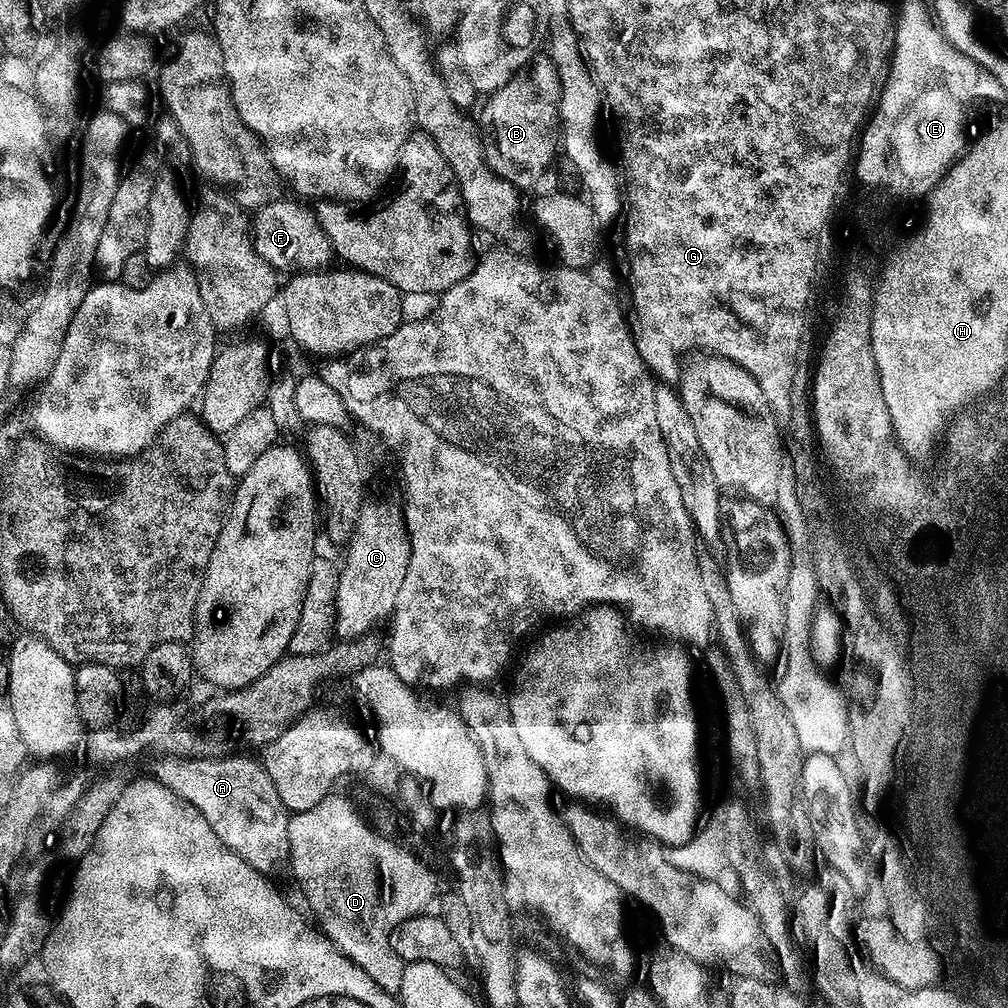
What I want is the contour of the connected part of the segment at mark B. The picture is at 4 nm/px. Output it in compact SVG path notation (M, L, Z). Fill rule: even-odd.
M540 54L526 69L515 74L506 86L500 87L487 99L489 102L482 116L482 122L486 126L484 156L495 176L508 181L518 190L525 190L524 188L532 187L547 172L560 148L560 96L560 75L557 73L556 64L549 55Z

